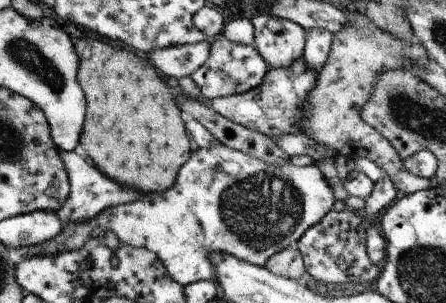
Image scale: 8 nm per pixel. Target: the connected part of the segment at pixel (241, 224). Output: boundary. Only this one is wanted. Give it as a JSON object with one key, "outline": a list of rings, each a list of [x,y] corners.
{"outline":[[[216,143],[194,152],[168,191],[143,194],[135,201],[107,208],[93,222],[97,234],[104,235],[111,230],[121,245],[155,253],[173,280],[187,287],[198,281],[216,280],[217,268],[210,259],[216,253],[266,267],[274,255],[295,246],[309,228],[334,210],[335,202],[335,194],[316,163],[305,167],[297,167],[290,162],[269,165],[248,153]]]}

